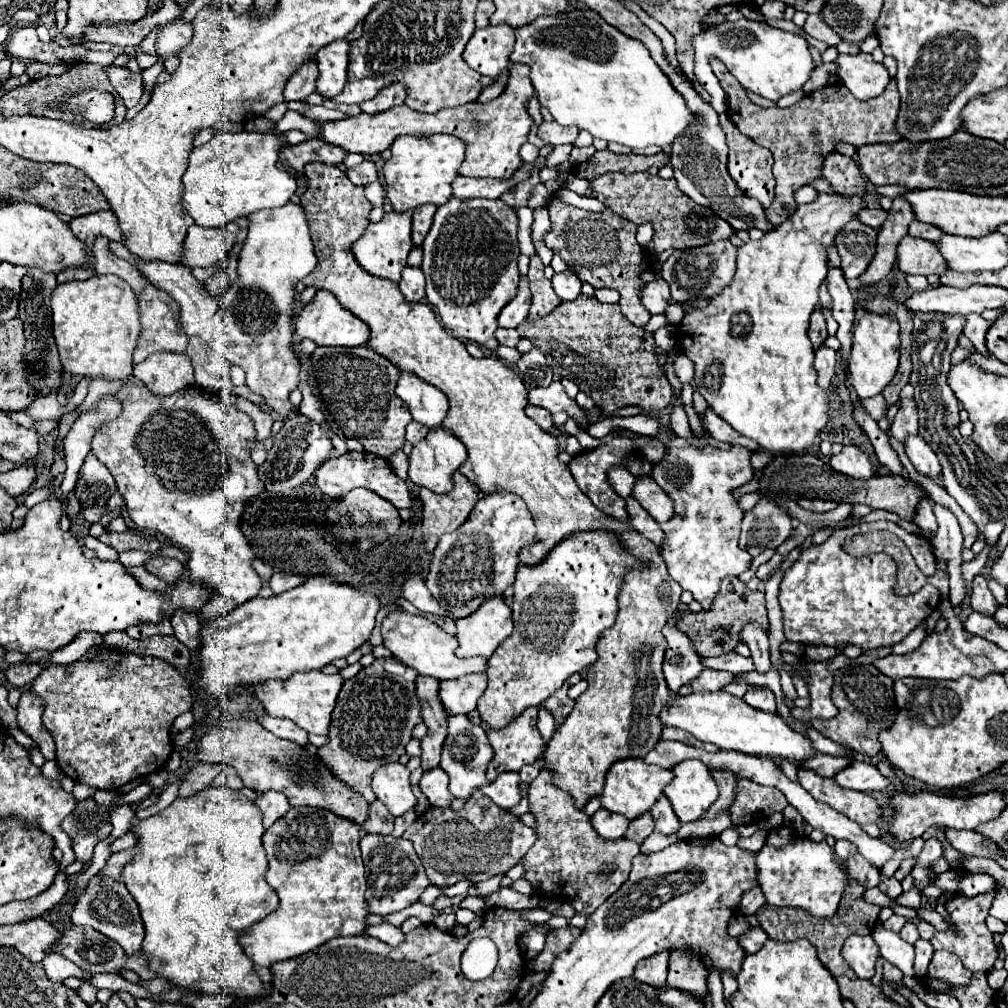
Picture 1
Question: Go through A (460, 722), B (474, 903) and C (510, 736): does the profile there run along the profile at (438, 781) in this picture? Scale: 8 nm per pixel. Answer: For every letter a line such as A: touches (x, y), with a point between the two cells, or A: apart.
A: touches (447, 781)
B: apart
C: apart

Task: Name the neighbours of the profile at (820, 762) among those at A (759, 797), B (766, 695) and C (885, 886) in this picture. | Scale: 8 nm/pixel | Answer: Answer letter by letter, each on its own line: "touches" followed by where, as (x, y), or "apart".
A: apart
B: apart
C: apart

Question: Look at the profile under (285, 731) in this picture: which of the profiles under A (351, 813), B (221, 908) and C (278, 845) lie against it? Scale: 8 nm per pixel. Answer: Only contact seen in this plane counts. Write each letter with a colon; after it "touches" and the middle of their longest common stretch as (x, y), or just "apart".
A: touches (277, 736)
B: apart
C: apart

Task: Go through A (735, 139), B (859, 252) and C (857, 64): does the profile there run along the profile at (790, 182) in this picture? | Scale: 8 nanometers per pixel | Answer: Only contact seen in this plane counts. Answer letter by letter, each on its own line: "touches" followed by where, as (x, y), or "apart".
A: touches (756, 143)
B: apart
C: touches (864, 100)

